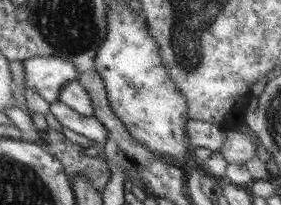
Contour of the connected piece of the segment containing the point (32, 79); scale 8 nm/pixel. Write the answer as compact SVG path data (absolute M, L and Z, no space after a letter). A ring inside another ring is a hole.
M34 56L22 60L25 89L36 88L48 103L58 101L62 85L78 79L74 62L58 56Z

